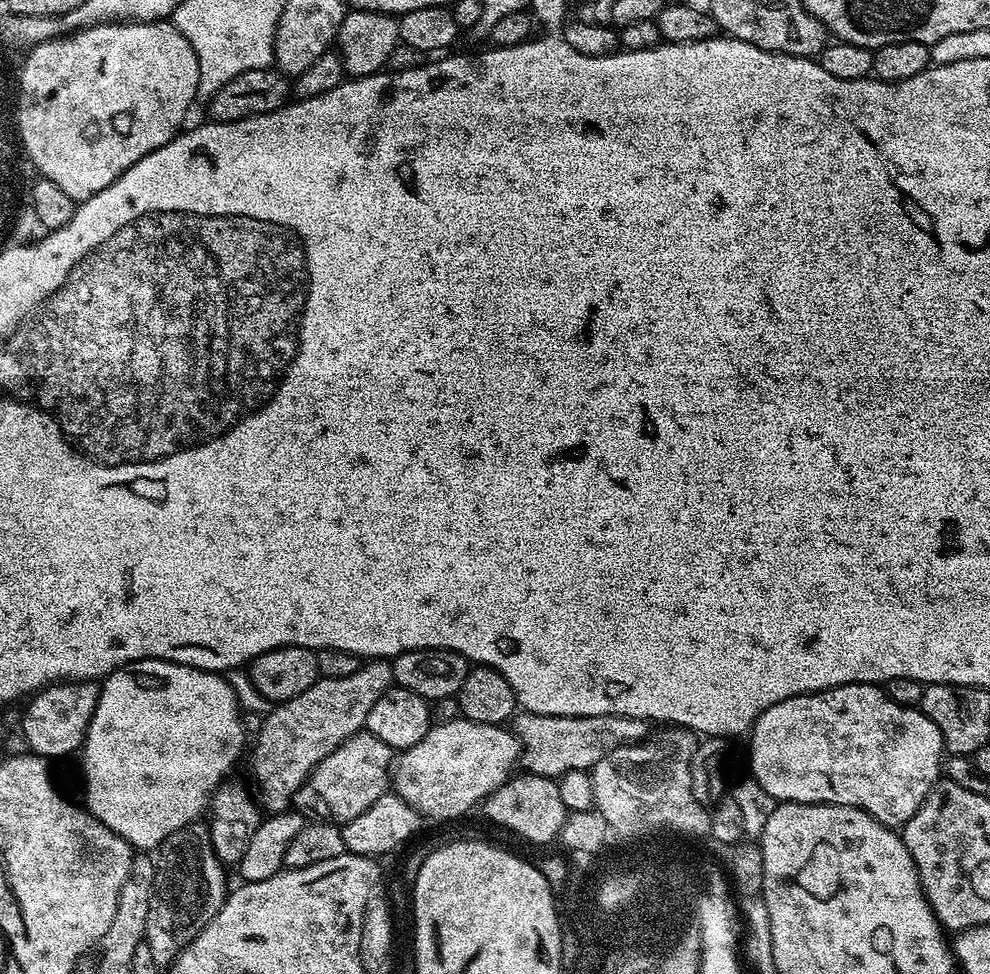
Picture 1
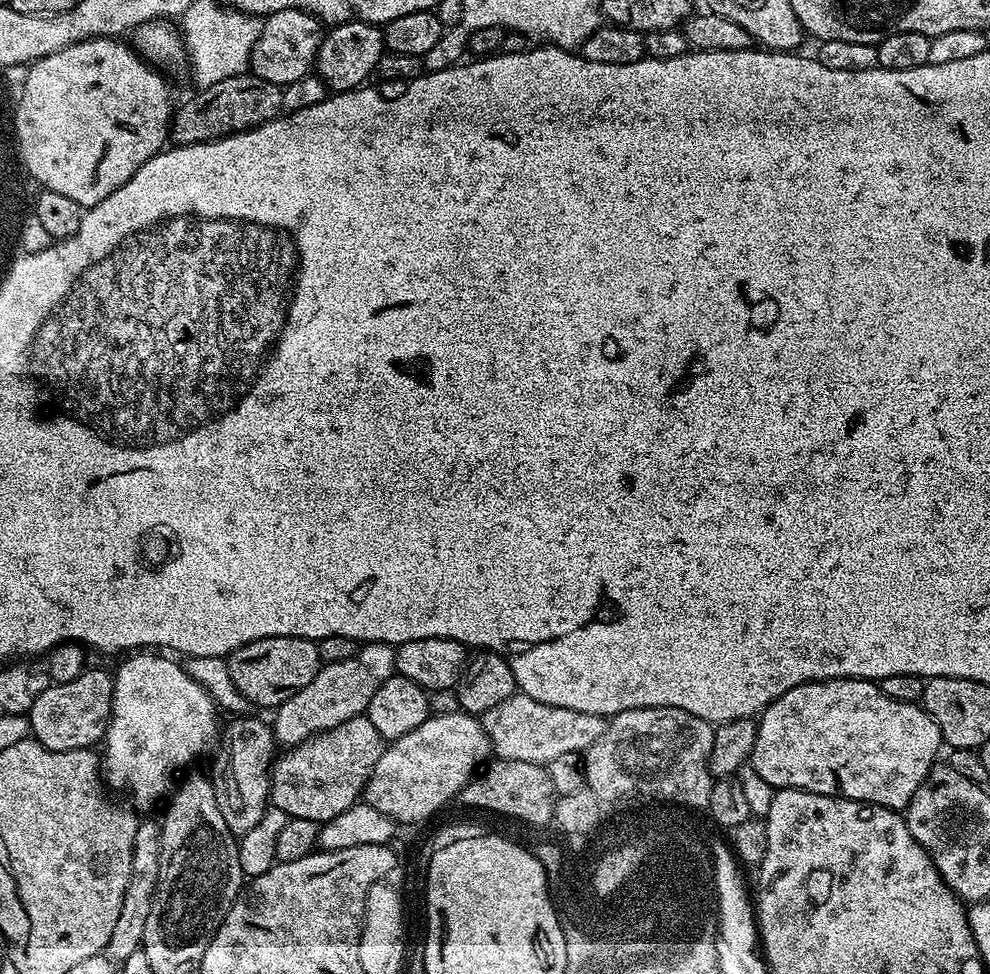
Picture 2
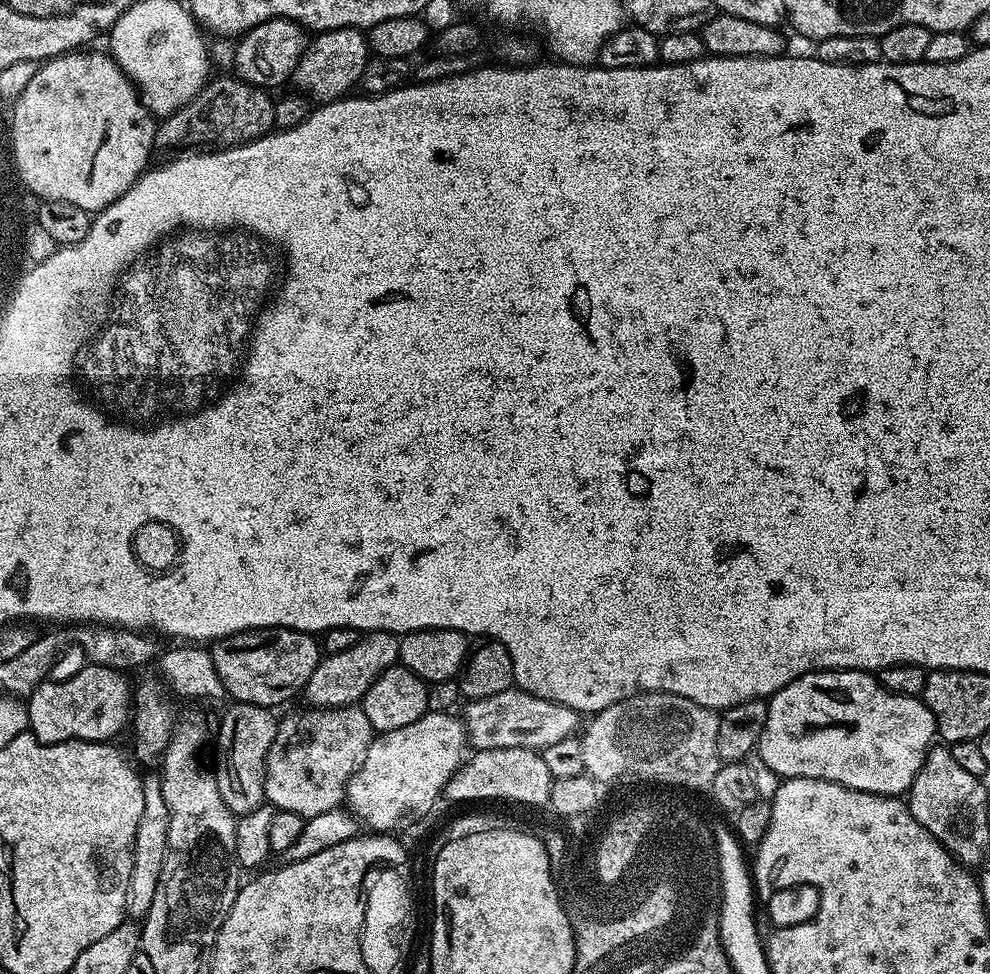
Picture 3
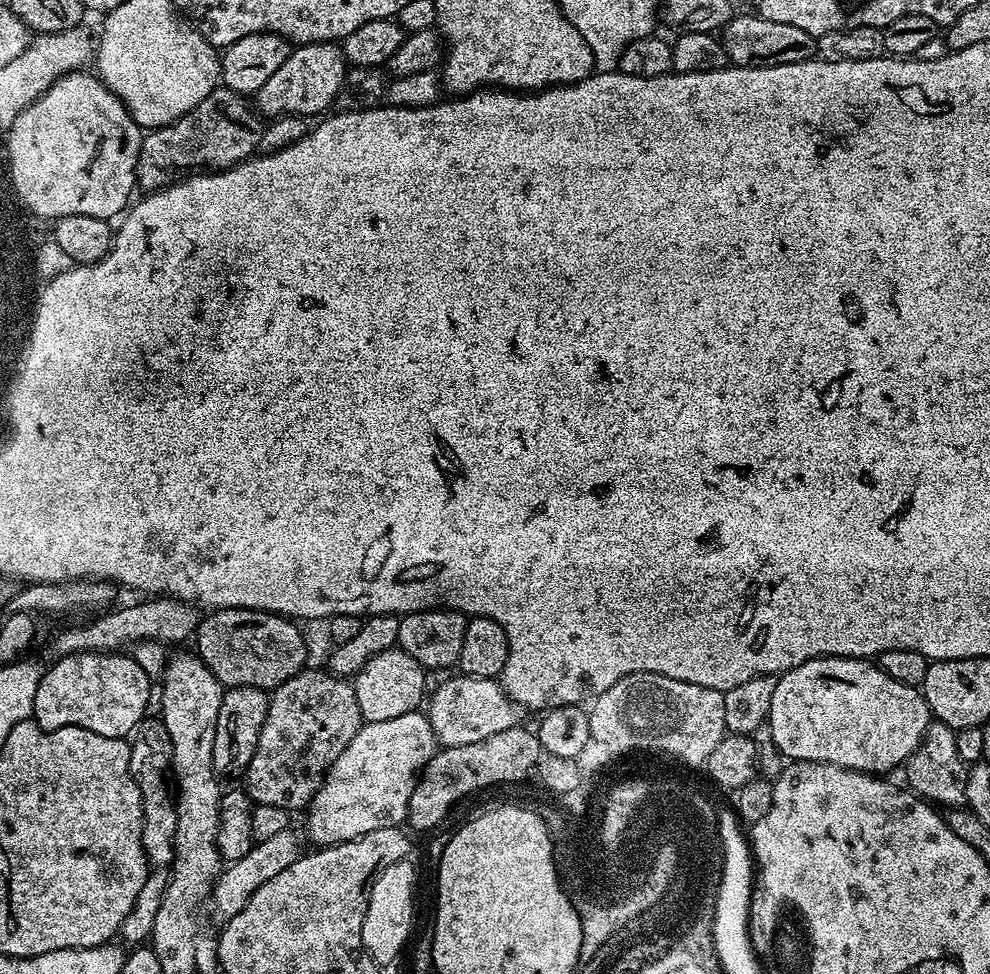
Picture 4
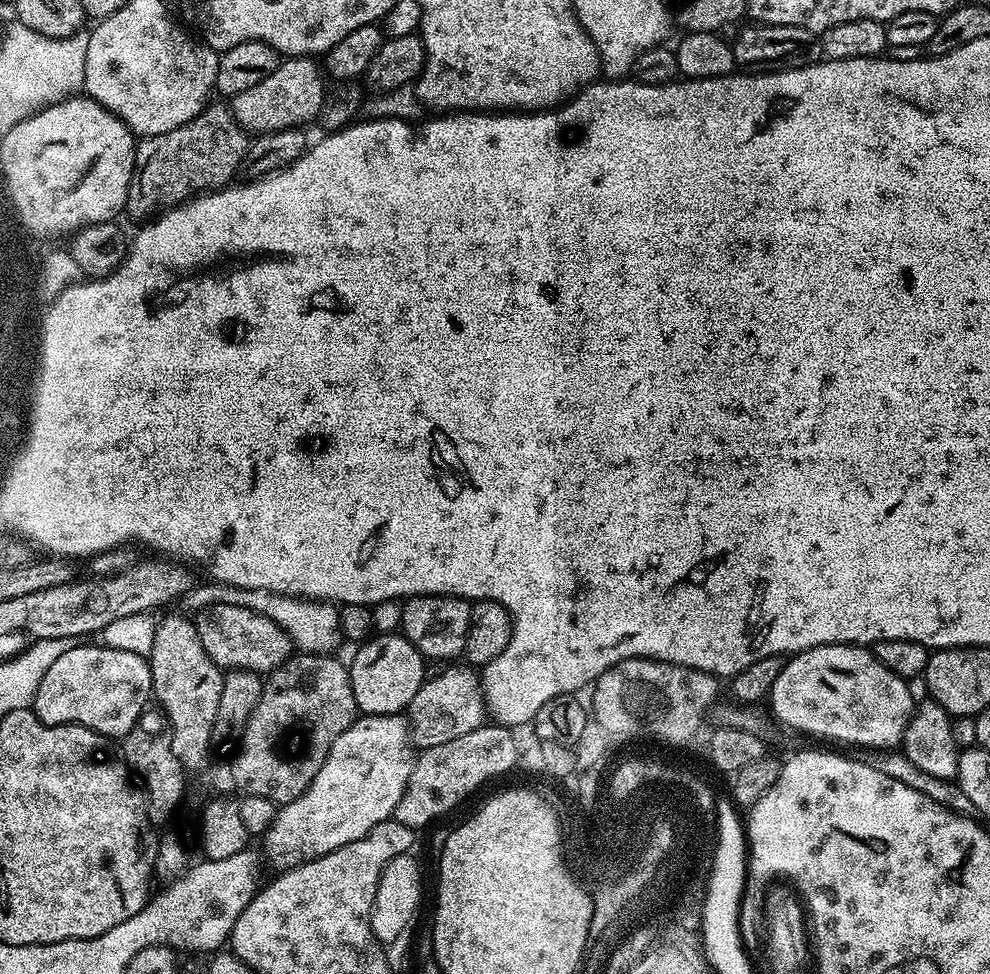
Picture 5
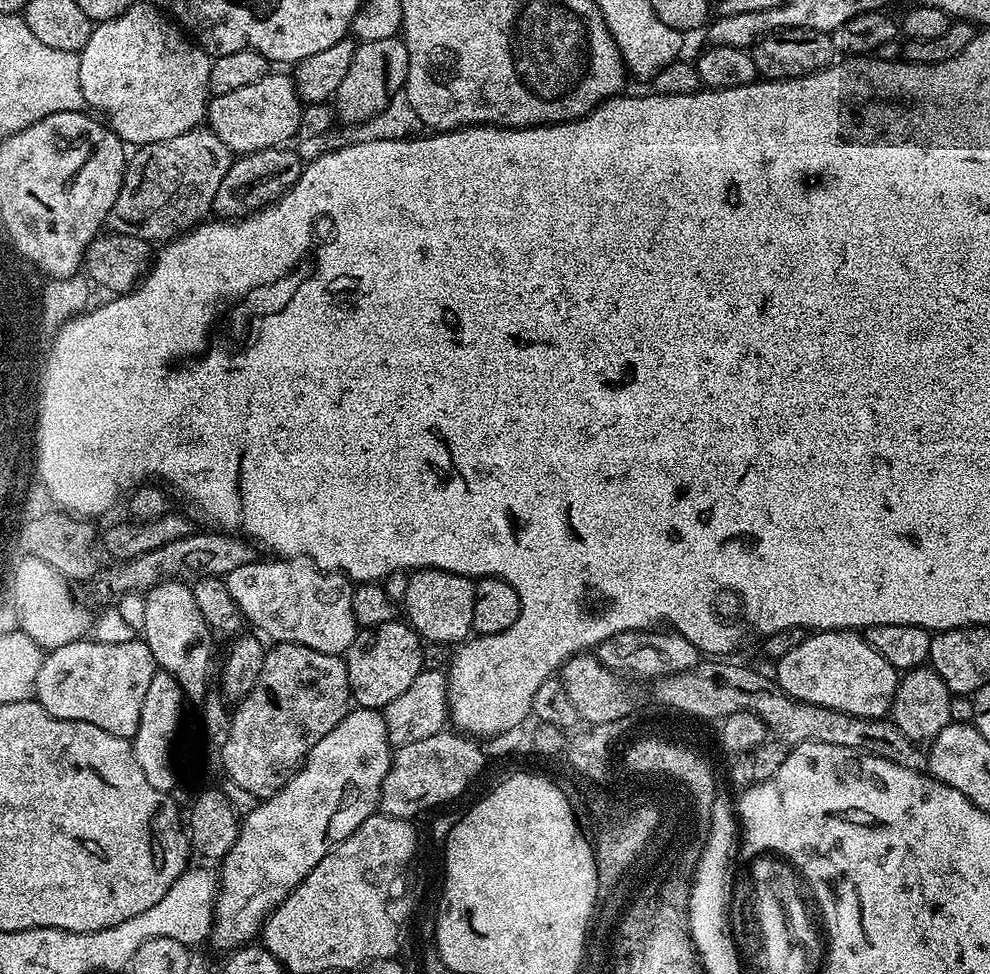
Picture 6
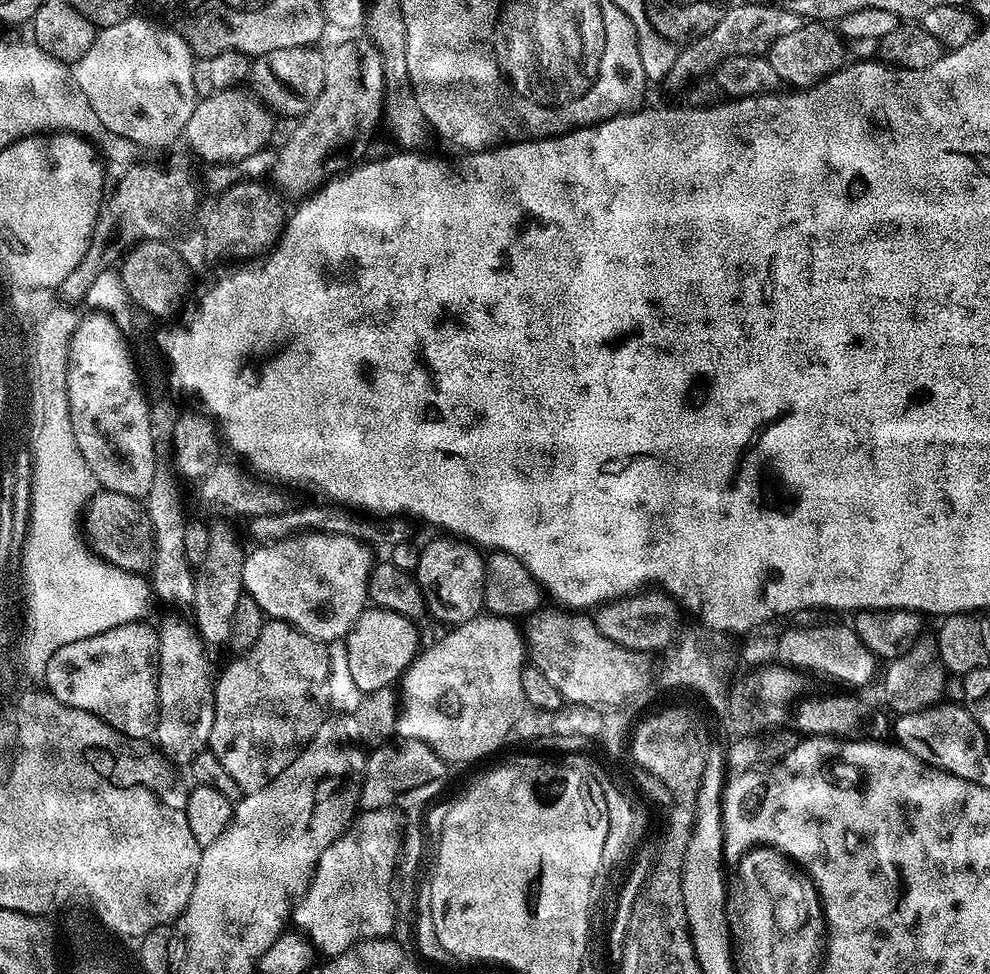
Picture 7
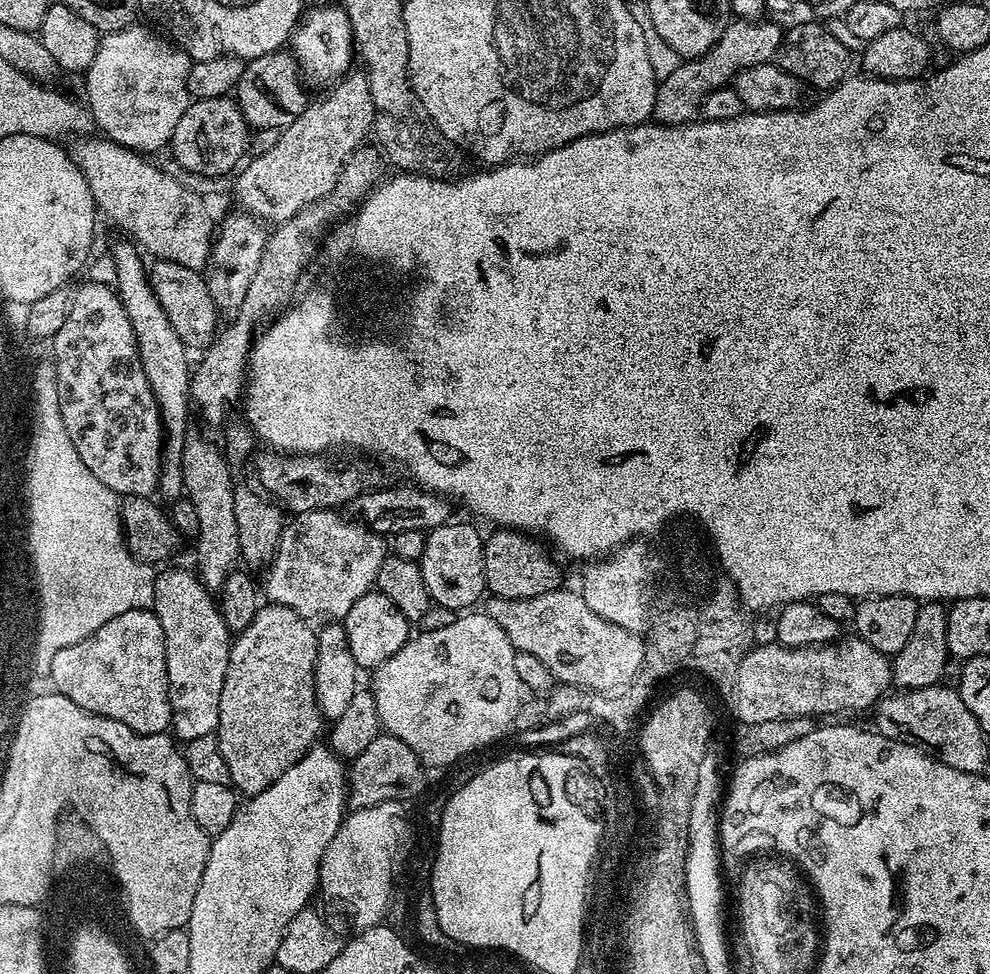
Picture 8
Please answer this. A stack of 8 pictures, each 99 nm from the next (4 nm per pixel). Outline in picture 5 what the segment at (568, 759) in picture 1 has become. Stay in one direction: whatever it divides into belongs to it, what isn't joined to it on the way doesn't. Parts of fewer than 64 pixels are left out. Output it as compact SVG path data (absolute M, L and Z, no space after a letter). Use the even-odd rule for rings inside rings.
M451 666L446 674L438 678L425 680L424 684L414 694L414 698L406 709L408 724L408 739L416 750L430 746L442 746L442 742L451 742L462 734L470 734L470 730L481 727L486 720L486 709L480 679L471 667Z

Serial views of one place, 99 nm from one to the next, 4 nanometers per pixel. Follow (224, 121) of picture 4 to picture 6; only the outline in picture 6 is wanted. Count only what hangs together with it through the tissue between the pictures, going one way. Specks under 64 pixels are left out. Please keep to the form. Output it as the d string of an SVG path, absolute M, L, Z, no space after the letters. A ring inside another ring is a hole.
M207 126L191 128L166 142L139 145L133 152L127 157L122 190L118 190L107 227L149 242L174 240L201 223L212 212L214 194L234 159L222 138Z

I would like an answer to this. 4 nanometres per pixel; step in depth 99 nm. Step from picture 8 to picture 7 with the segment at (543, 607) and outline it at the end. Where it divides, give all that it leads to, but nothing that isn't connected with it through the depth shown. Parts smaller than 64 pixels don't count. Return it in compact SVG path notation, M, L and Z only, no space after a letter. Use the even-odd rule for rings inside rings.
M552 614L538 621L530 640L530 660L569 705L594 702L594 708L612 709L637 689L648 685L648 656L618 646L596 629L595 619L584 614Z

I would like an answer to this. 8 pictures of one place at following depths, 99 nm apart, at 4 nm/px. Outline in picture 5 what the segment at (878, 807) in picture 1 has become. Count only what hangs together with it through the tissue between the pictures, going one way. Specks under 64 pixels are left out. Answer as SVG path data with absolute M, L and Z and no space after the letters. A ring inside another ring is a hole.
M827 644L826 646L814 646L805 652L795 653L785 663L782 671L776 673L776 681L770 693L770 711L781 725L786 724L790 728L794 728L798 732L806 732L810 736L829 736L832 740L841 740L844 744L864 744L865 749L870 748L886 748L895 749L897 745L904 739L904 731L910 722L914 711L914 699L912 700L912 692L909 681L904 680L898 674L894 674L890 670L886 670L886 666L882 666L882 662L878 662L875 651L869 650L867 647L859 644Z

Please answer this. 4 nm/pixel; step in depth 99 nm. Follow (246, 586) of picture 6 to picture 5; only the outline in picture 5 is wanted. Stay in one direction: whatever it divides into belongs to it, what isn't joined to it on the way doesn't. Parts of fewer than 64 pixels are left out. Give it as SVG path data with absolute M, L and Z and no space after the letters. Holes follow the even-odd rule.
M207 583L201 588L199 585L193 587L192 591L185 592L183 603L188 603L192 610L202 609L213 603L232 603L234 606L248 607L276 623L304 654L332 654L342 644L340 614L335 603L298 596L280 596L276 592L263 592L260 588L236 588L232 584Z

